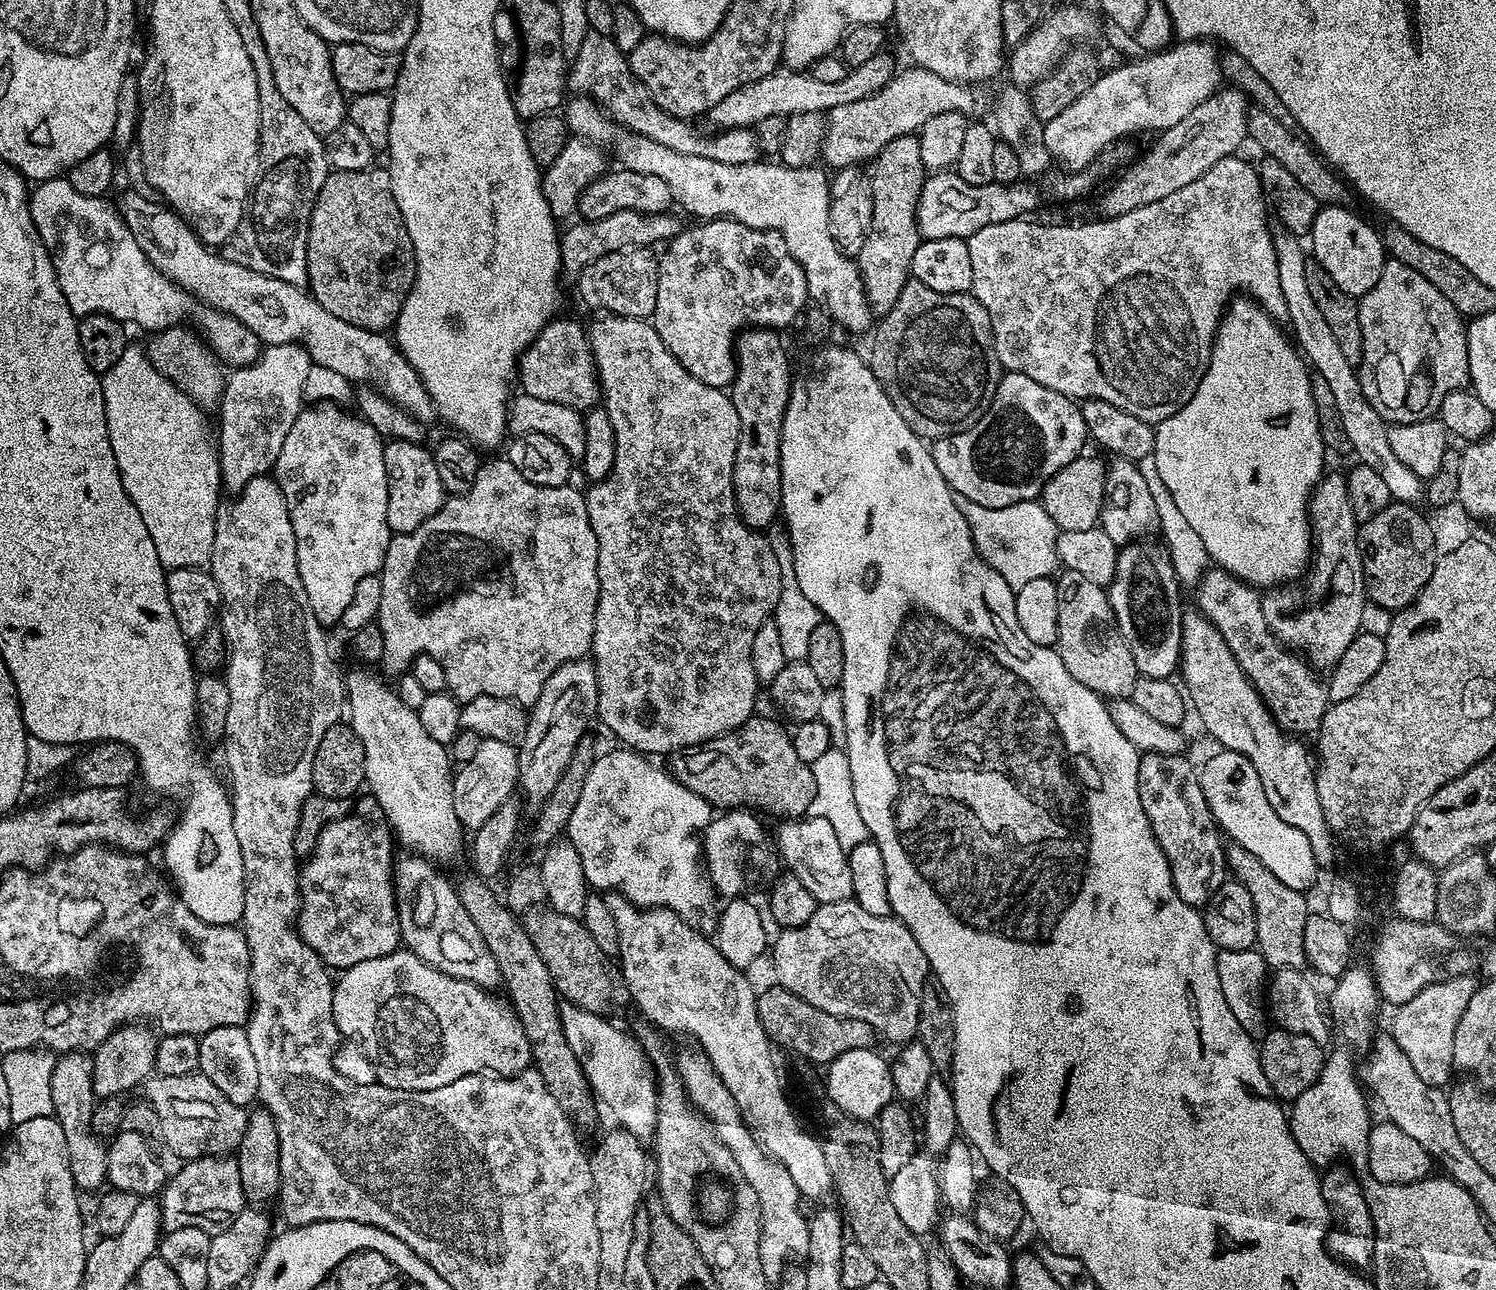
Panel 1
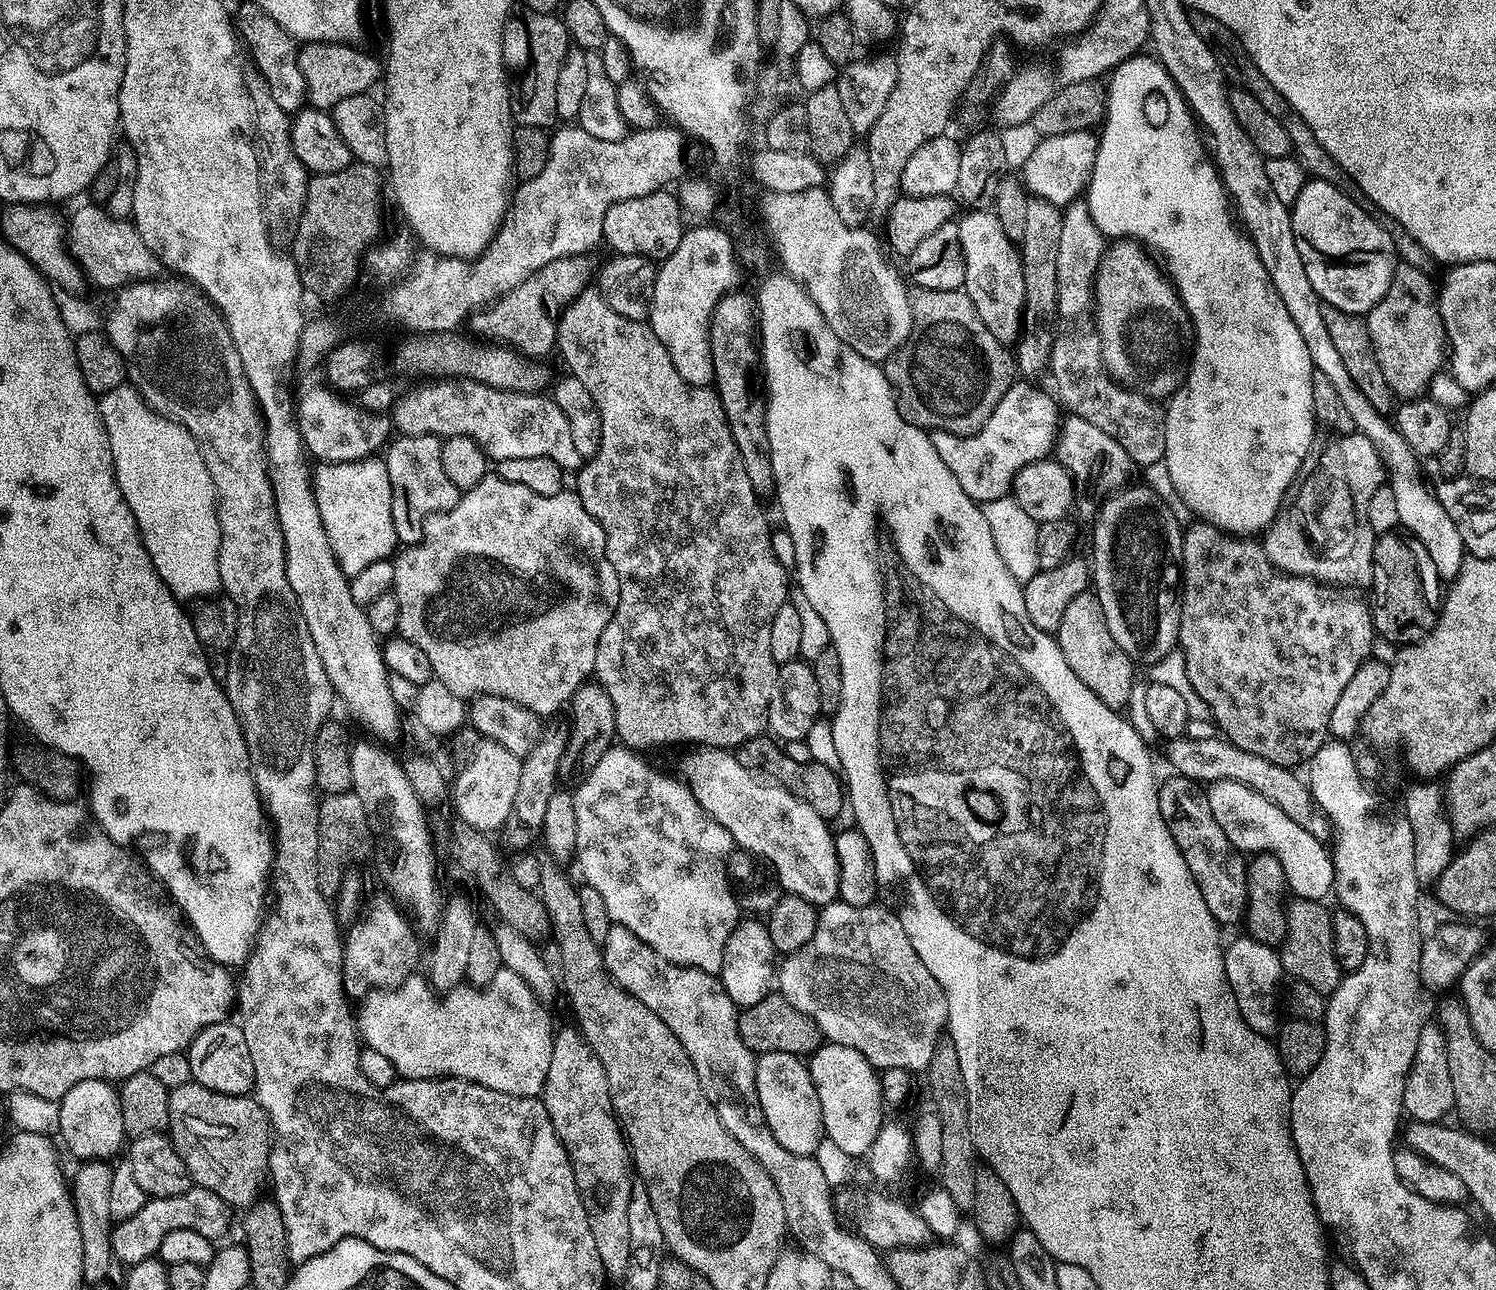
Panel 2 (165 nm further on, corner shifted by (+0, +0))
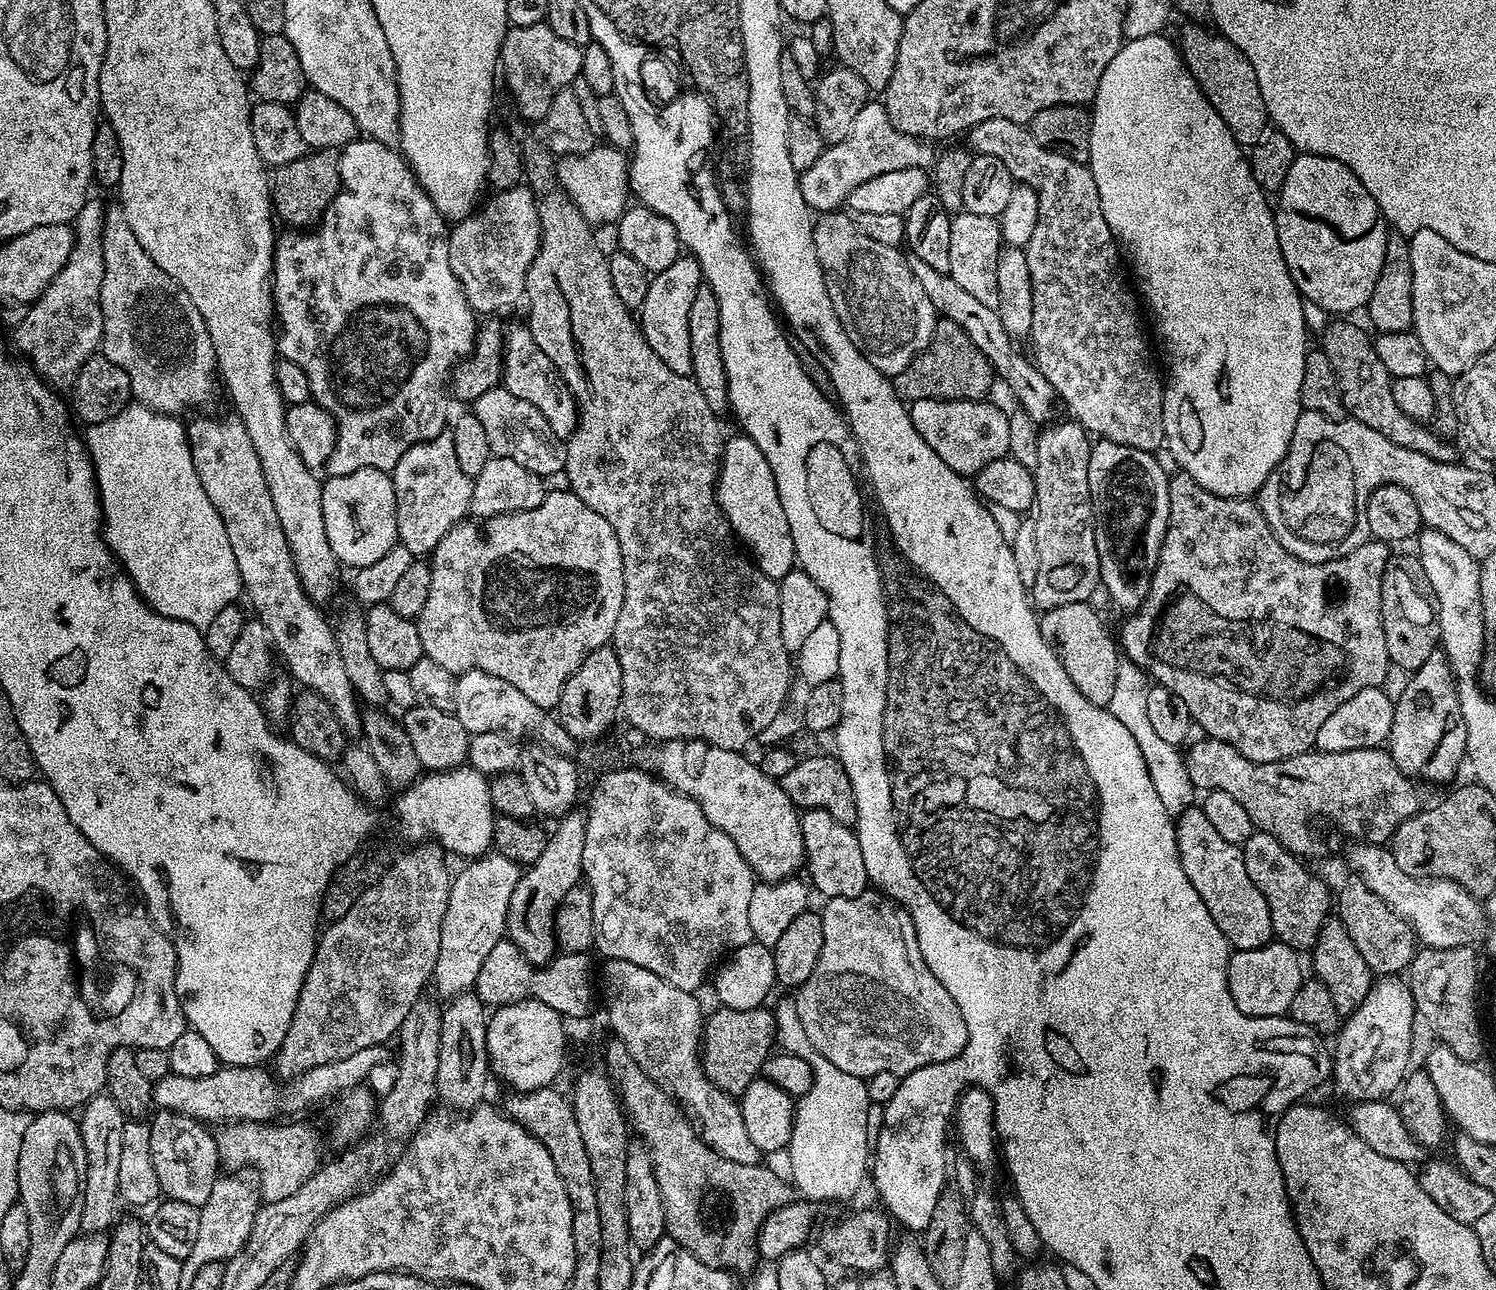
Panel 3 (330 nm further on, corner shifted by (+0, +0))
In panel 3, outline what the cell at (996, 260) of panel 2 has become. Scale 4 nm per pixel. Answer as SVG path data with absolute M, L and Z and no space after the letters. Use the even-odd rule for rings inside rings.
M963 210L952 216L950 226L950 270L947 275L952 276L963 290L973 298L978 298L983 305L995 309L998 306L998 254L1002 247L1000 235L1000 221L995 216L986 214L970 214Z

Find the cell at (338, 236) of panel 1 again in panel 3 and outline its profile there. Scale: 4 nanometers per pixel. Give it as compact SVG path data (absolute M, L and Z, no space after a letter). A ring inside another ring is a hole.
M316 150L275 169L270 180L272 206L277 217L285 220L285 225L296 230L308 230L323 217L332 204L333 198L341 192L340 166L337 157L328 150Z

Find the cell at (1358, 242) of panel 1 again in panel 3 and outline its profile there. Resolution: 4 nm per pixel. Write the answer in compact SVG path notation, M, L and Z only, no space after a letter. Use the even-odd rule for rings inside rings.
M1300 154L1297 155L1296 160L1290 166L1290 171L1286 173L1286 182L1282 182L1278 199L1280 199L1280 205L1277 203L1274 208L1278 242L1282 250L1282 258L1290 270L1290 278L1294 278L1296 288L1300 291L1300 295L1304 297L1307 303L1322 306L1322 310L1329 314L1352 314L1348 312L1356 312L1359 308L1361 311L1367 305L1368 299L1374 294L1374 286L1378 282L1378 274L1382 274L1382 262L1386 258L1386 246L1388 245L1390 235L1390 225L1384 219L1384 215L1380 213L1380 207L1376 205L1374 198L1370 198L1366 186L1362 186L1362 182L1358 182L1358 178L1351 170L1334 158Z

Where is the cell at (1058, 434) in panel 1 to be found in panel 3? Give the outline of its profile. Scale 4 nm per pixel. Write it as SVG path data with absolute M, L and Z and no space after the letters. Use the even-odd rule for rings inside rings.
M987 399L982 400L914 400L910 404L910 415L914 422L914 430L922 434L926 446L950 466L952 472L965 478L975 477L986 465L1009 455L1010 446L1010 420L1009 413L1003 412L996 404L988 404Z

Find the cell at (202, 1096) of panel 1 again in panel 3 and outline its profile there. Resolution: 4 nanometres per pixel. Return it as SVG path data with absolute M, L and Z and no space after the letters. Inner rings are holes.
M241 1120L221 1127L215 1133L214 1139L220 1164L228 1167L225 1169L253 1168L260 1172L258 1196L264 1204L290 1198L290 1194L294 1194L294 1190L305 1184L316 1171L321 1159L320 1152L316 1149L316 1136L304 1124L280 1125L280 1122Z

